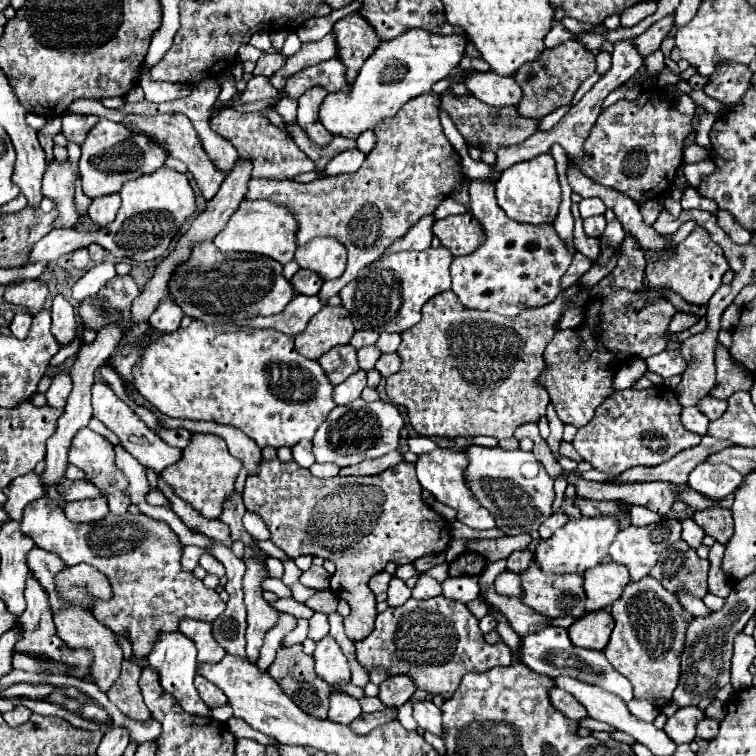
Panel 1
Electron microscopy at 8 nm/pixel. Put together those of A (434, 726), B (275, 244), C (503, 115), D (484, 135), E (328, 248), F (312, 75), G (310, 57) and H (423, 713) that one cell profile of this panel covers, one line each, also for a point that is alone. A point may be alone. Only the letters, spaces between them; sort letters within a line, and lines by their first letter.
A H
B
C D
E
F
G

